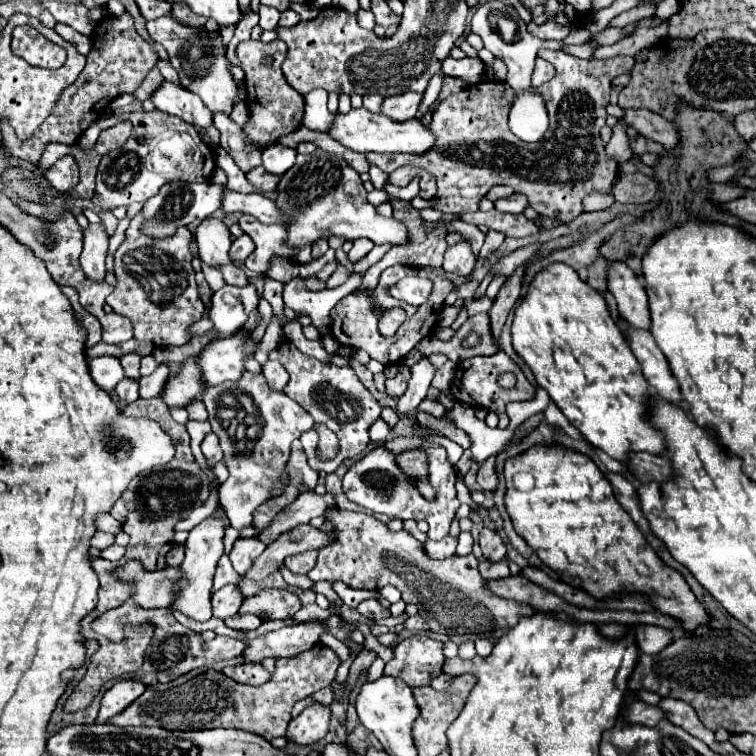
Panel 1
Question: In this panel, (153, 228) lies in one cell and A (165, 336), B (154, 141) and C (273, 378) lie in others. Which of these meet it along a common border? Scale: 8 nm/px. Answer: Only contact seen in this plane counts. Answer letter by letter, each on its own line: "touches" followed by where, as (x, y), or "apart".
A: touches (157, 238)
B: touches (174, 181)
C: apart

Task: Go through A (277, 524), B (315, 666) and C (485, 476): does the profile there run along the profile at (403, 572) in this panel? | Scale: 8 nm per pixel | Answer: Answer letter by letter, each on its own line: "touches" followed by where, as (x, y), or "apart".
A: touches (327, 508)
B: apart
C: apart

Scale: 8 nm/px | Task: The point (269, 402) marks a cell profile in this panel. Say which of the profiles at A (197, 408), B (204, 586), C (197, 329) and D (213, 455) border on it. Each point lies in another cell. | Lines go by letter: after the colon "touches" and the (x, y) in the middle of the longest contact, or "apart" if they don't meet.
A: touches (205, 409)
B: touches (227, 518)
C: apart
D: touches (219, 444)

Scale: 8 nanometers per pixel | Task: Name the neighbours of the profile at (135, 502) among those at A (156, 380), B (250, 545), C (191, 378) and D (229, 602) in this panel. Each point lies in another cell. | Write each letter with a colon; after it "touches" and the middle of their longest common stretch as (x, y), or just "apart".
A: touches (148, 398)
B: apart
C: touches (164, 403)
D: apart

